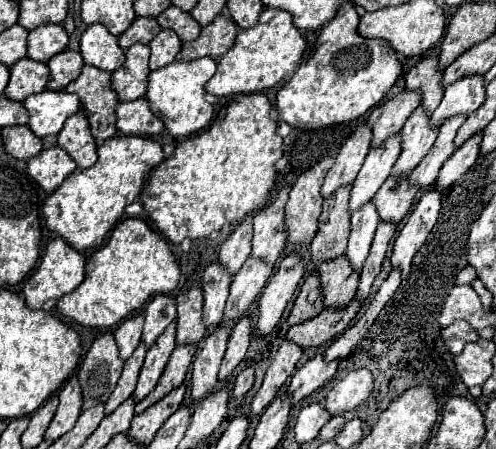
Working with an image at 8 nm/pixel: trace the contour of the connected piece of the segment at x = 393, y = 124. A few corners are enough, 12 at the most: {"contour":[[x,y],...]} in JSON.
{"contour":[[403,89],[367,117],[371,147],[379,147],[421,103],[421,91]]}

